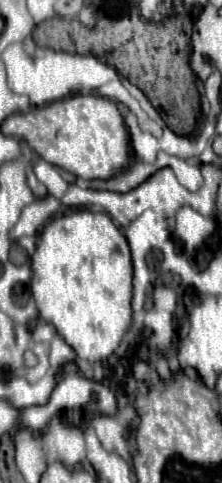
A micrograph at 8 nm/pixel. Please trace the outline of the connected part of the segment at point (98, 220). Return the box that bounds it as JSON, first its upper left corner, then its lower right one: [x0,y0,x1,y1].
[31,210,131,364]

